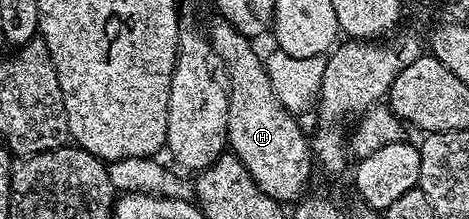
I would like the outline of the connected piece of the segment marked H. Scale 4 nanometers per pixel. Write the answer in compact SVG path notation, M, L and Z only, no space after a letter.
M216 19L207 25L207 36L212 56L225 68L224 80L227 82L229 106L227 107L227 131L229 132L228 148L233 156L238 157L251 171L251 179L255 179L257 186L267 195L271 195L282 203L293 203L310 188L309 176L315 173L313 160L313 147L307 133L301 130L301 125L296 116L279 103L279 95L275 95L275 87L271 87L271 79L265 70L262 54L257 54L257 49L252 40L244 37L231 23L223 19Z

